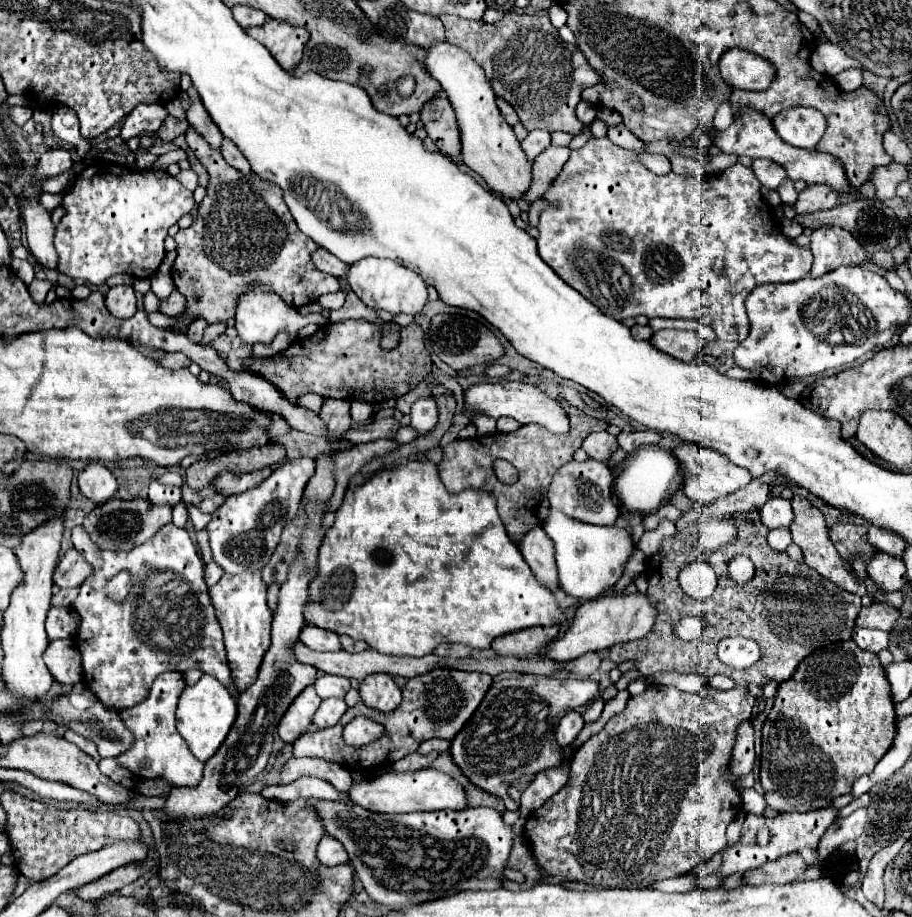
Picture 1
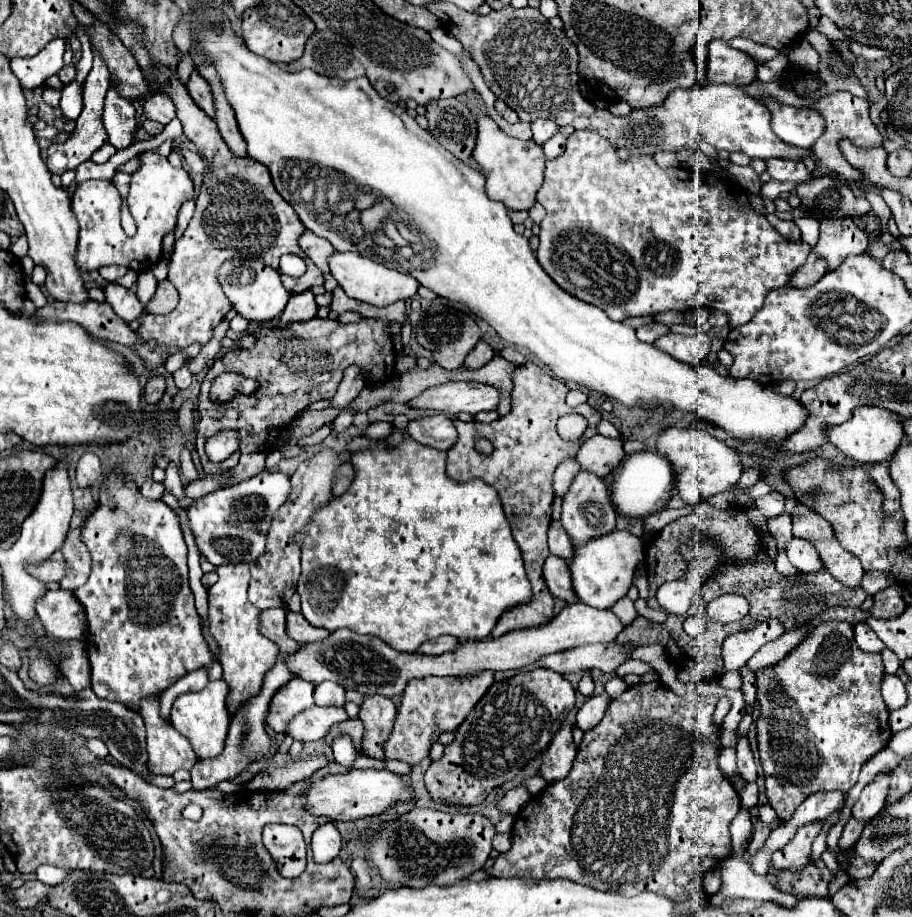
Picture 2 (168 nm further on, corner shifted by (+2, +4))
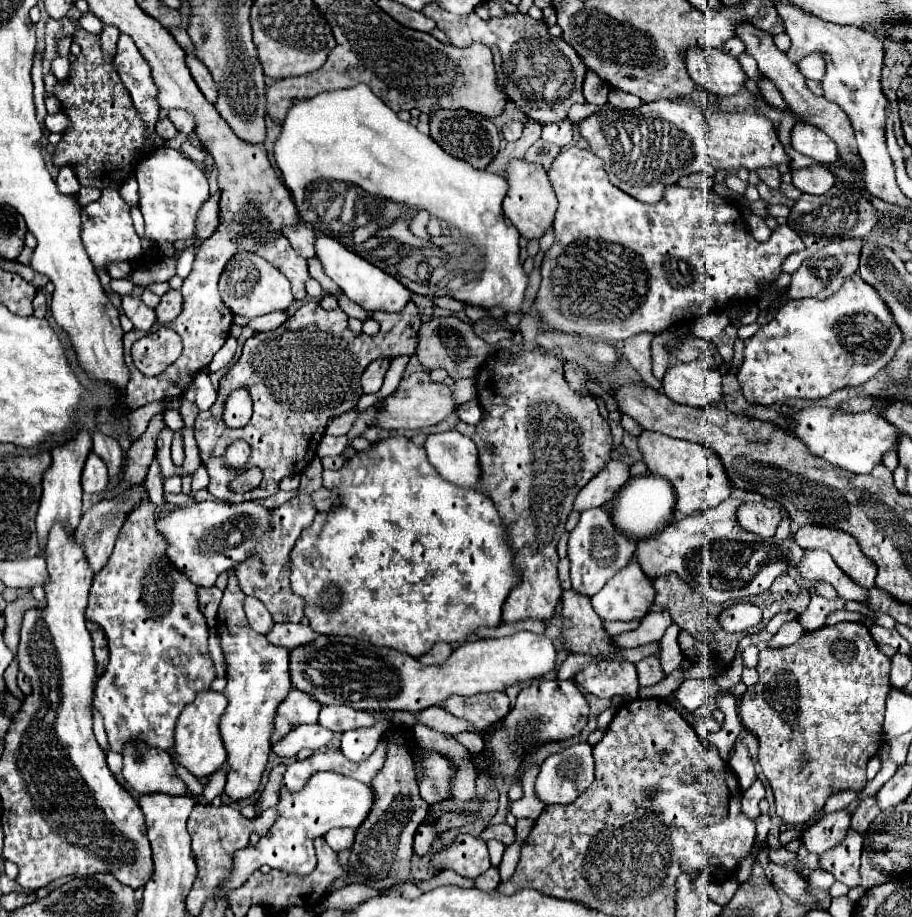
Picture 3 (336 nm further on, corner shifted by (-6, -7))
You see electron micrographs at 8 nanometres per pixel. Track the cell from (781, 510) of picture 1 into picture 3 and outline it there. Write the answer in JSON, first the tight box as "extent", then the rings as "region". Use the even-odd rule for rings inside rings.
{"extent":[737,502,783,538],"region":[[[745,502],[743,506],[737,508],[737,522],[745,530],[759,534],[761,538],[771,538],[781,520],[783,520],[783,514],[779,510],[765,506],[765,504]]]}

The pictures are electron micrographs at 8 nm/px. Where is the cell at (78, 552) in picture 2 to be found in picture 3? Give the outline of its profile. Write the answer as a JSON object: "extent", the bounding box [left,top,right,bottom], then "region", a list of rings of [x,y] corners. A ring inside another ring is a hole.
{"extent":[75,496,131,574],"region":[[[131,496],[125,500],[101,500],[83,514],[79,526],[75,528],[75,542],[83,548],[85,558],[95,574],[99,574],[99,570],[103,570],[107,564],[119,528],[131,510],[131,502]]]}

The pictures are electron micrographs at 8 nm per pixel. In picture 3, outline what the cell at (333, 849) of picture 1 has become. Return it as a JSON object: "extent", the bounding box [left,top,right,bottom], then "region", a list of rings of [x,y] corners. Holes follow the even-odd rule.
{"extent":[325,828,355,852],"region":[[[335,828],[325,834],[325,842],[331,846],[331,850],[343,852],[343,850],[351,848],[353,836],[355,836],[355,832],[351,828]]]}

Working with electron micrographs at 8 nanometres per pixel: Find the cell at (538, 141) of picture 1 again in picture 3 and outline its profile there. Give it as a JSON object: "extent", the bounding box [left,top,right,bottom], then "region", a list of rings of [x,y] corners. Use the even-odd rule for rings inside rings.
{"extent":[541,120,573,148],"region":[[[567,120],[543,126],[543,136],[541,136],[543,142],[551,142],[559,148],[565,148],[571,144],[571,138],[573,138],[573,126]]]}

